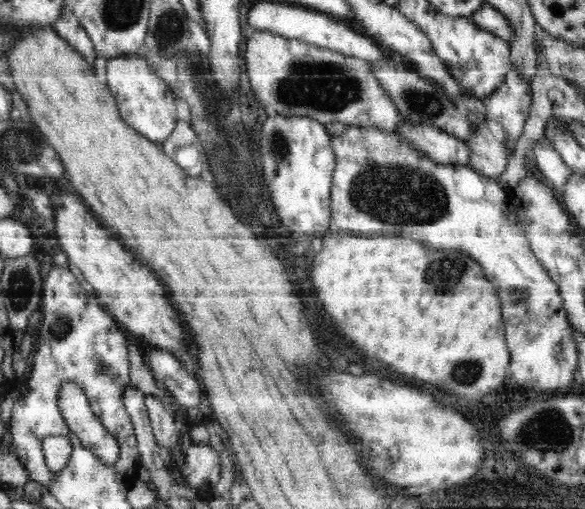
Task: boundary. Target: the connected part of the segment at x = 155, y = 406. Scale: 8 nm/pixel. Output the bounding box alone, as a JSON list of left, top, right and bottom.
[145,395,179,448]

